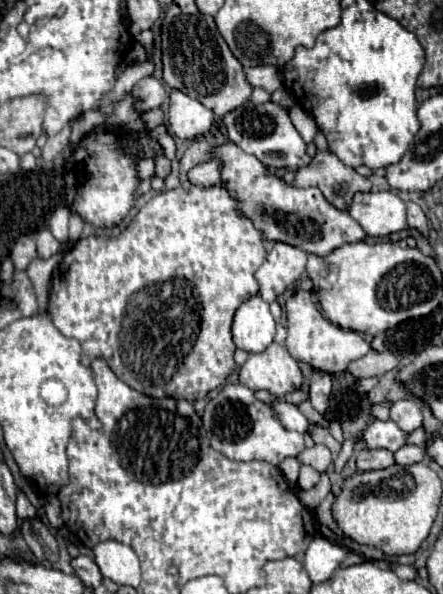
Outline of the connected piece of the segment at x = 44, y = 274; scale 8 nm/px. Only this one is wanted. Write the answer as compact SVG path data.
M62 252L50 256L50 258L34 258L28 266L28 278L32 280L32 286L36 290L38 296L38 304L40 304L40 312L46 310L48 304L48 290L50 290L50 280L52 280L52 270L58 266L58 262L62 260Z

